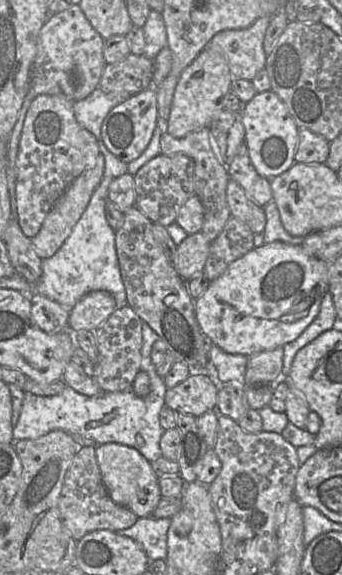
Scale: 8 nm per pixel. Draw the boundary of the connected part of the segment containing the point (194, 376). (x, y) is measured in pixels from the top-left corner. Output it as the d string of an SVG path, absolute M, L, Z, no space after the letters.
M192 372L184 381L167 389L165 405L173 411L180 410L185 414L199 417L207 411L216 409L218 391L219 383L209 372Z

